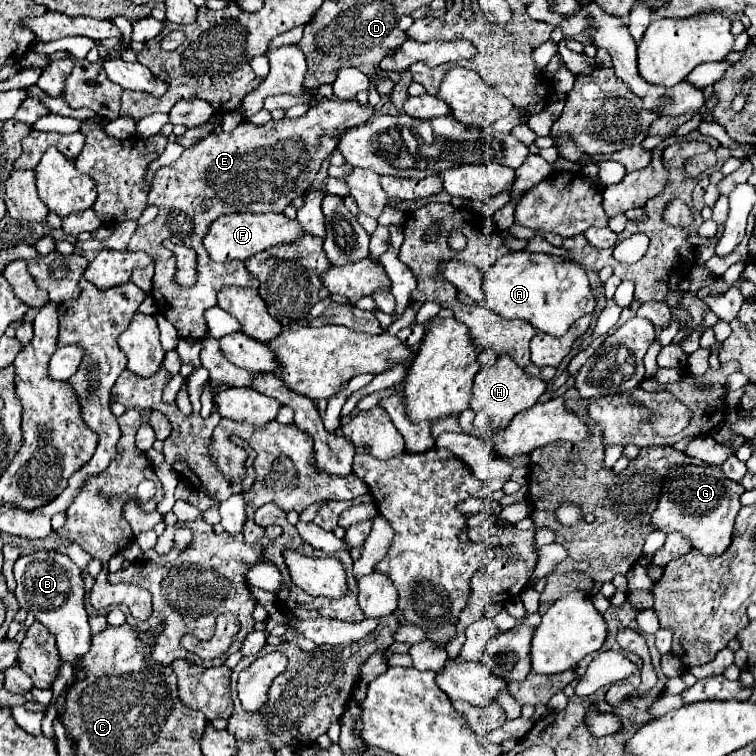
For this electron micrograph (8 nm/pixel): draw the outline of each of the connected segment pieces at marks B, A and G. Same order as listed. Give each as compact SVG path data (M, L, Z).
M40 550L28 556L20 556L14 564L16 598L26 612L32 612L54 636L62 660L76 664L82 654L90 648L90 626L84 610L84 582L78 566L56 550Z
M508 252L484 274L486 306L504 318L522 318L540 332L564 336L574 320L594 310L586 272L568 258L542 252Z
M672 466L670 474L664 478L664 494L658 500L650 524L664 534L682 534L692 542L692 548L700 550L704 556L718 556L728 548L732 540L732 526L742 506L742 492L742 484L728 482L718 466Z

